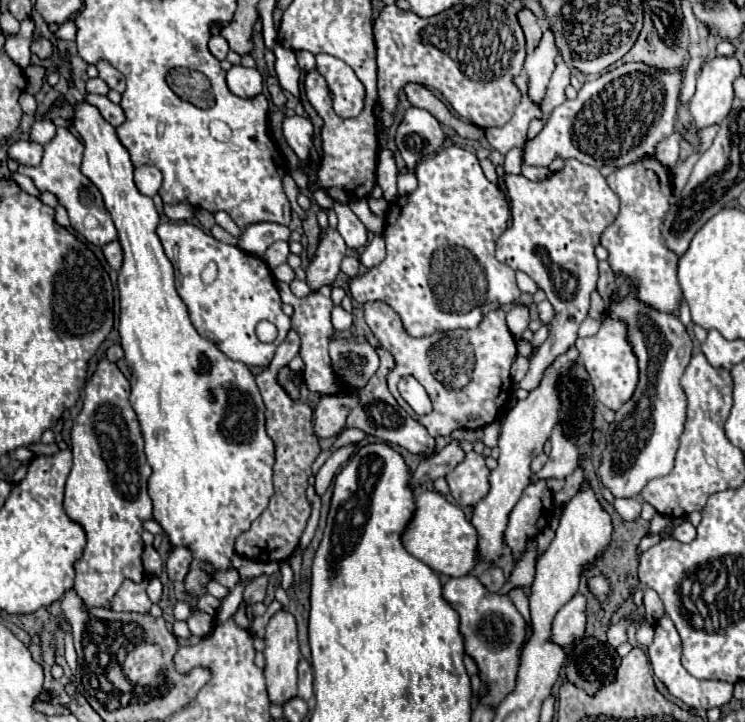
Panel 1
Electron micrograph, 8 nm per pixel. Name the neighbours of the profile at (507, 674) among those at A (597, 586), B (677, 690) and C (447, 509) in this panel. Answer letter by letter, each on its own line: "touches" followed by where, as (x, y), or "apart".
A: apart
B: apart
C: touches (458, 576)

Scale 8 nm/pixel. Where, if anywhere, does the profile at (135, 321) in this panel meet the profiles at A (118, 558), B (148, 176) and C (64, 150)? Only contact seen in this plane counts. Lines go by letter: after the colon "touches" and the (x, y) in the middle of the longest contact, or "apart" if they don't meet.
A: touches (143, 449)
B: touches (137, 187)
C: touches (97, 188)

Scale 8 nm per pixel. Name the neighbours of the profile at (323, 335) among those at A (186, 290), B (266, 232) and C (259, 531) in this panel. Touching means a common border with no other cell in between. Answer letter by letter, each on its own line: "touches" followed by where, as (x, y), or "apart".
A: touches (278, 292)
B: apart
C: touches (300, 338)

